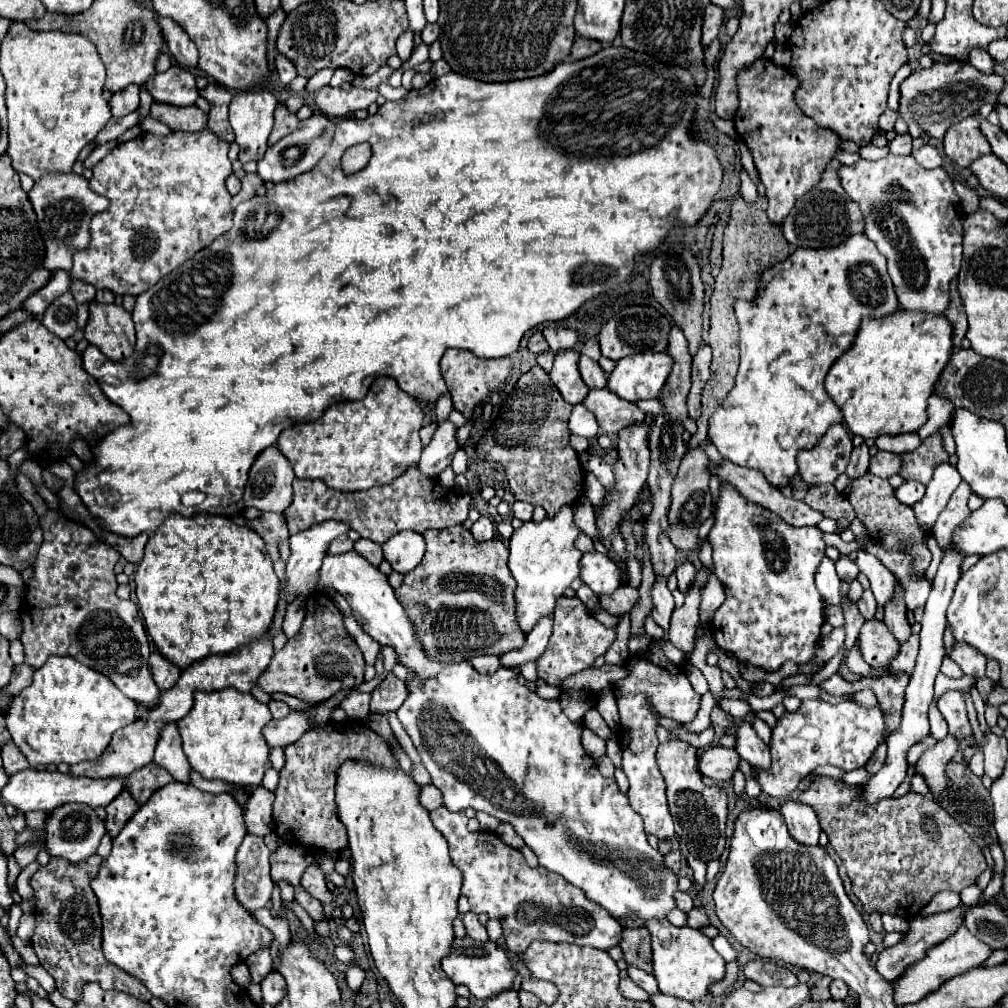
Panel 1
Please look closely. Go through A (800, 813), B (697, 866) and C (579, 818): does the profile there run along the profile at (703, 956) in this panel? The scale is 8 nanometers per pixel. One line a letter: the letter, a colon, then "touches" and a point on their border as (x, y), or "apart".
A: apart
B: apart
C: touches (655, 918)

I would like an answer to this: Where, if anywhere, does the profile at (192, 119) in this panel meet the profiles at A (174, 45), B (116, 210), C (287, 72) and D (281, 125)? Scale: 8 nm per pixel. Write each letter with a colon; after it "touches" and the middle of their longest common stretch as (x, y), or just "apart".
A: apart
B: touches (189, 131)
C: apart
D: apart

